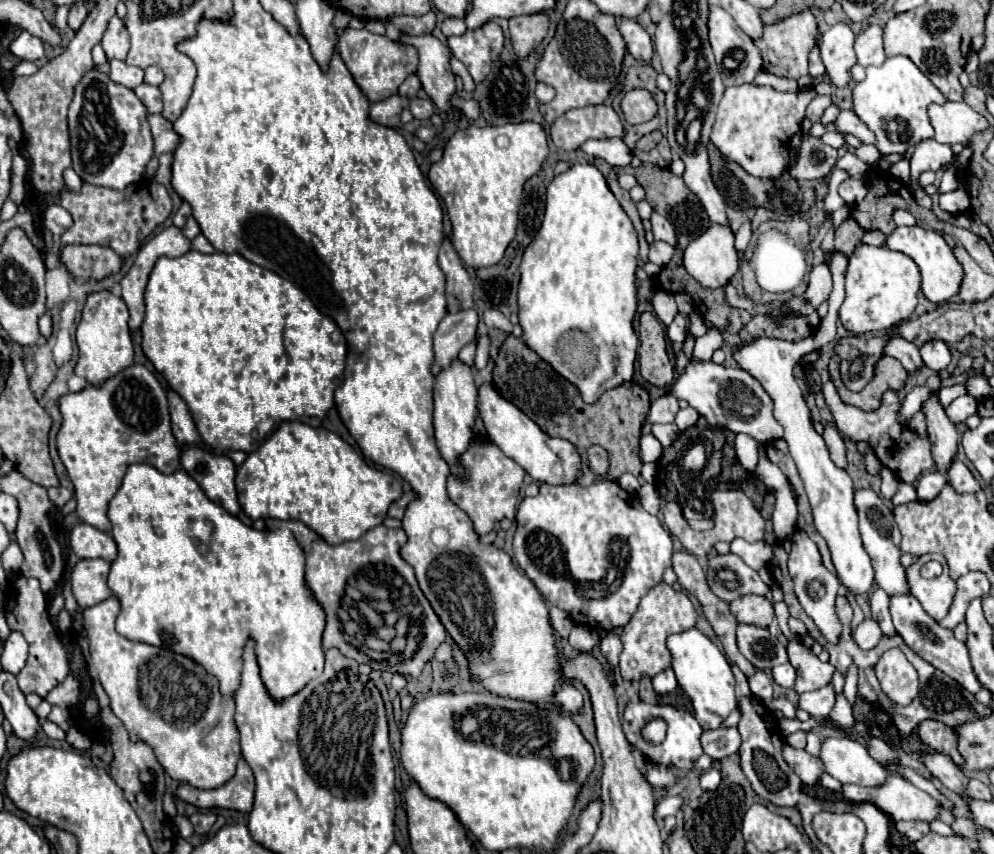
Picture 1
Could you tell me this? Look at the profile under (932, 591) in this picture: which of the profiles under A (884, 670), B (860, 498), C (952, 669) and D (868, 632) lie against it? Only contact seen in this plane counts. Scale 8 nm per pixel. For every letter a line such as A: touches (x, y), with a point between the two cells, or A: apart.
A: apart
B: touches (907, 581)
C: touches (923, 607)
D: apart

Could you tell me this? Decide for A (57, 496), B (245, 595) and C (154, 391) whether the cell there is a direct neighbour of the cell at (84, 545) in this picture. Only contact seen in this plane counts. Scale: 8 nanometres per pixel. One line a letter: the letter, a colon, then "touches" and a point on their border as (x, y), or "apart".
A: apart
B: touches (116, 547)
C: touches (96, 527)

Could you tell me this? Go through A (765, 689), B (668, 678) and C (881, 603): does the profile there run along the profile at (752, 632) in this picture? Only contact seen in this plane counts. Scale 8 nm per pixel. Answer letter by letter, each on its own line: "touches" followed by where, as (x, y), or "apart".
A: touches (763, 671)
B: apart
C: apart

